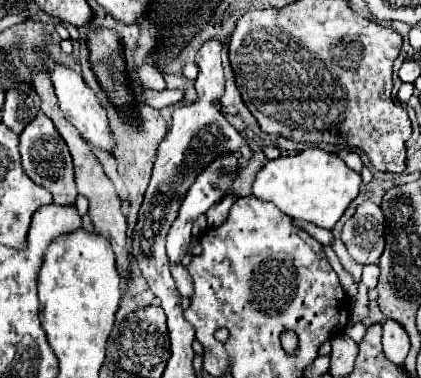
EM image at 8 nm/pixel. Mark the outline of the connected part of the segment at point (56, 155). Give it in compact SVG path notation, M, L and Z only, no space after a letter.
M38 114L26 130L20 134L20 156L22 156L22 168L24 172L42 188L50 190L54 196L54 204L74 204L76 202L76 184L74 184L74 168L72 168L72 156L68 152L66 142L54 128L48 116Z

